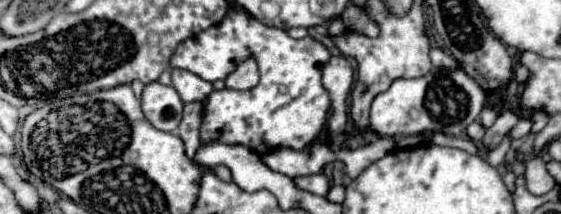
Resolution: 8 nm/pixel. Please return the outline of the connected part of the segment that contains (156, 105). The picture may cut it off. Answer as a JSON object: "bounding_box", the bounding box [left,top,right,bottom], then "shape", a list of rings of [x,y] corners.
{"bounding_box":[141,81,183,131],"shape":[[[155,81],[145,87],[141,107],[143,107],[147,121],[155,129],[173,131],[181,121],[183,101],[173,87],[165,87]]]}

